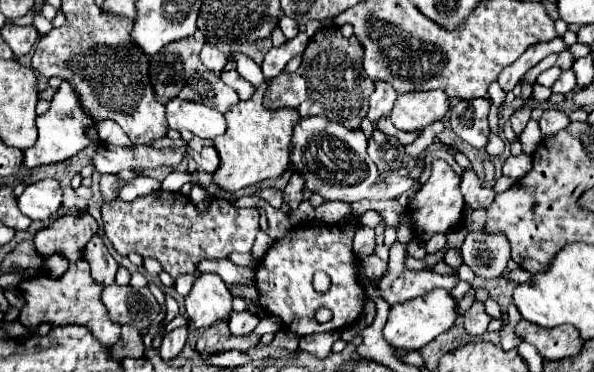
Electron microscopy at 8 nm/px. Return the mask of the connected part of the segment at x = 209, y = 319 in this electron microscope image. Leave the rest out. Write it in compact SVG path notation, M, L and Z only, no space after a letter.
M214 273L200 275L186 297L186 313L196 329L224 321L232 313L232 295Z

